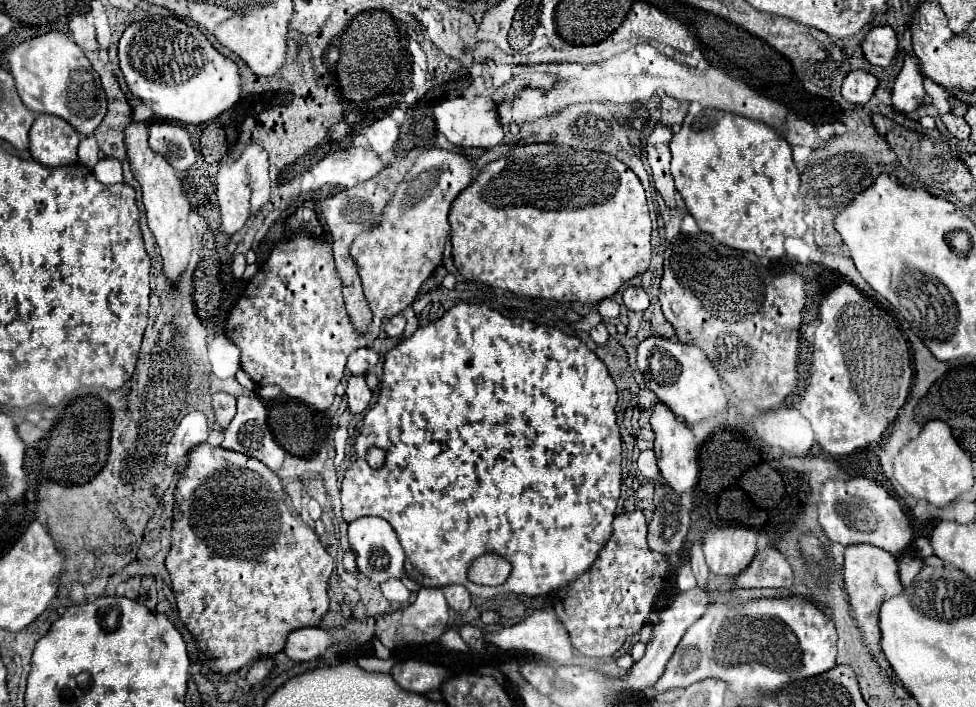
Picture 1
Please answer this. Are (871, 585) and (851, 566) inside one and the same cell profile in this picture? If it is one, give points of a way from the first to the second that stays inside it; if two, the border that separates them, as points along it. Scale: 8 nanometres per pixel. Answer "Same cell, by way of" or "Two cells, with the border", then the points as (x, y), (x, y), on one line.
Same cell, by way of (862, 573)

